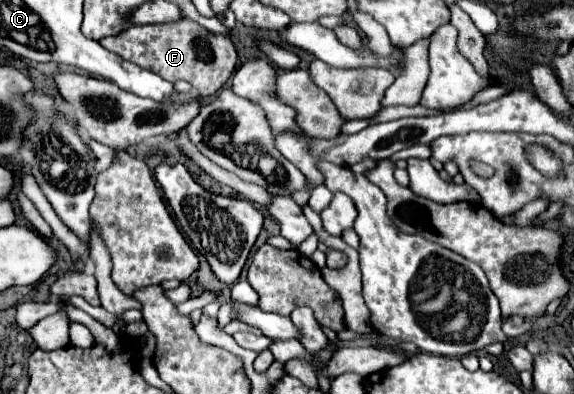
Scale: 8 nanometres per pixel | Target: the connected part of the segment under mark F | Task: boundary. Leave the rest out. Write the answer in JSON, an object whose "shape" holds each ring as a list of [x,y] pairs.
{"shape":[[[182,19],[174,23],[158,25],[134,25],[118,35],[100,39],[106,49],[118,53],[122,59],[134,65],[158,73],[166,81],[184,79],[194,87],[194,93],[202,99],[214,97],[214,93],[232,77],[236,67],[236,49],[232,41],[224,35],[214,35],[208,31],[208,55],[206,55],[206,29],[196,21]]]}

